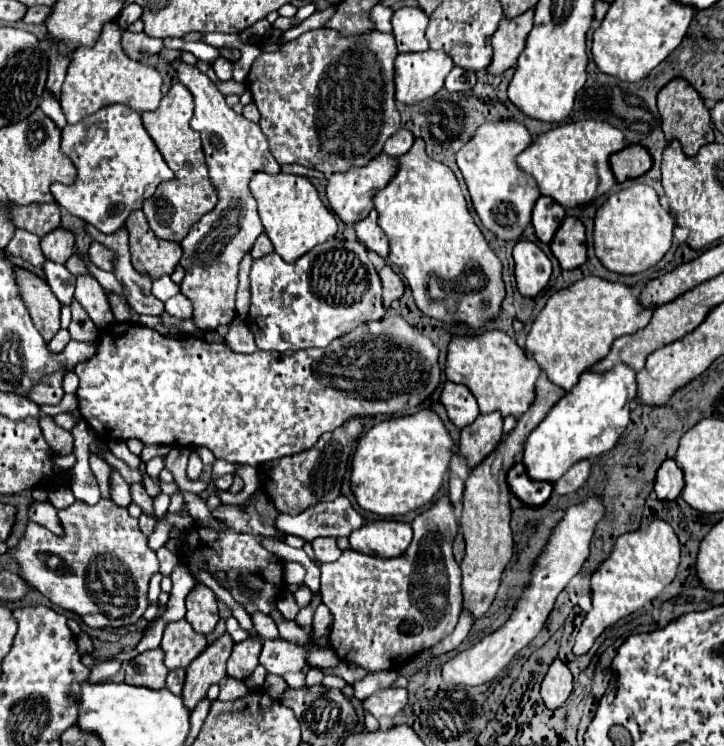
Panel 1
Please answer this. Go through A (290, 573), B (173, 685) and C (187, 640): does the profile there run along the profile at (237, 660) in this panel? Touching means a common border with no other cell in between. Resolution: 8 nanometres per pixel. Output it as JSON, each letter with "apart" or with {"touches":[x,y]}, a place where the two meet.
{"A":"apart","B":"apart","C":"apart"}

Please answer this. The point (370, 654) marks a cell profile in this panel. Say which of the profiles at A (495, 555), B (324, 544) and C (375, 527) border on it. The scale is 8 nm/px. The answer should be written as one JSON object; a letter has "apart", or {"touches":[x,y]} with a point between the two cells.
{"A":{"touches":[460,586]},"B":{"touches":[333,560]},"C":{"touches":[384,557]}}

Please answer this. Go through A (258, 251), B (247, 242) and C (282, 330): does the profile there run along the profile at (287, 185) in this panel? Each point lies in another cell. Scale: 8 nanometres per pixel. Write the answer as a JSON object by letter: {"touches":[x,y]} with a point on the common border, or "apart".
{"A":{"touches":[269,240]},"B":{"touches":[254,197]},"C":{"touches":[304,253]}}

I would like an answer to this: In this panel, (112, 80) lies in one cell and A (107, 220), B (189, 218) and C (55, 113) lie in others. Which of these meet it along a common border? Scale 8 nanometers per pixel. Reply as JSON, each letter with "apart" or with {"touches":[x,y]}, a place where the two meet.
{"A":{"touches":[107,106]},"B":{"touches":[155,108]},"C":{"touches":[62,112]}}

